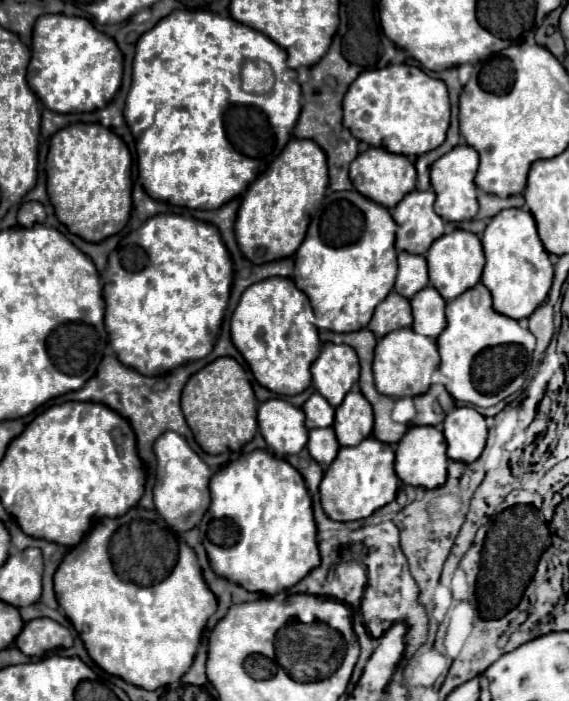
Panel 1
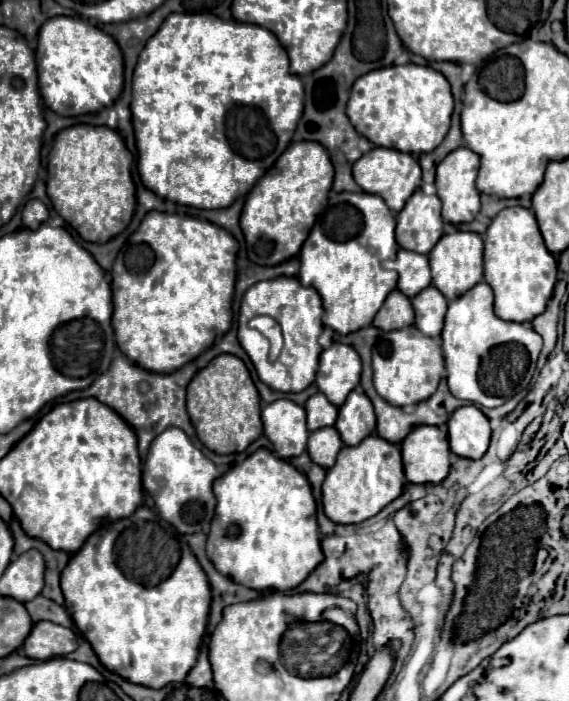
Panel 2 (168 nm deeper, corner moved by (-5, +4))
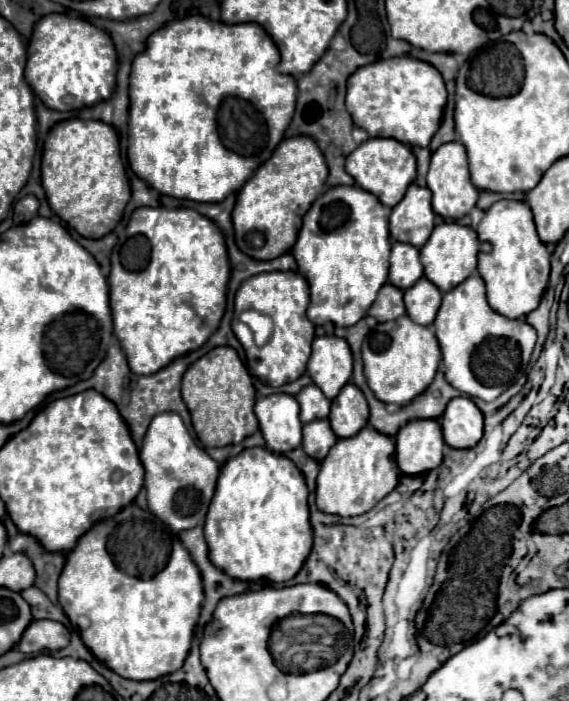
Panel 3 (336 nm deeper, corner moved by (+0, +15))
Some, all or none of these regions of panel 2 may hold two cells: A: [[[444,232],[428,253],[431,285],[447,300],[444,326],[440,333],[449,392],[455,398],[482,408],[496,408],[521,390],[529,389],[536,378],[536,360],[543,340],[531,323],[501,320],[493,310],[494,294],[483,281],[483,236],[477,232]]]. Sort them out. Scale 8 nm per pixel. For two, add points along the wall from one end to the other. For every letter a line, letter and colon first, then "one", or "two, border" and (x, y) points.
A: two, border (482, 281), (479, 281), (458, 297), (447, 301)

